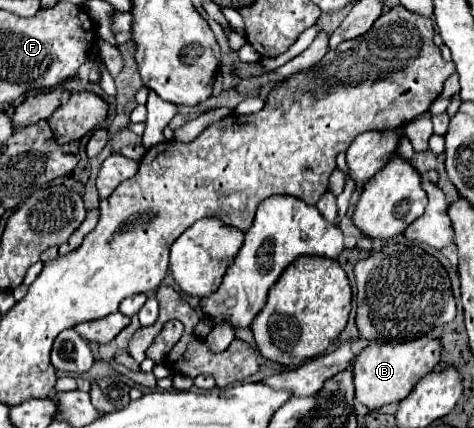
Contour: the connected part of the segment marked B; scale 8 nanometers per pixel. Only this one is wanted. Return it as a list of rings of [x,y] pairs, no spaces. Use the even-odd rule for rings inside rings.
[[[423,337],[409,343],[369,343],[363,353],[355,359],[353,373],[355,373],[355,397],[361,405],[375,411],[383,405],[397,403],[407,397],[407,393],[413,389],[413,383],[419,381],[419,377],[431,373],[435,365],[439,363],[439,351],[441,345],[437,339]]]

